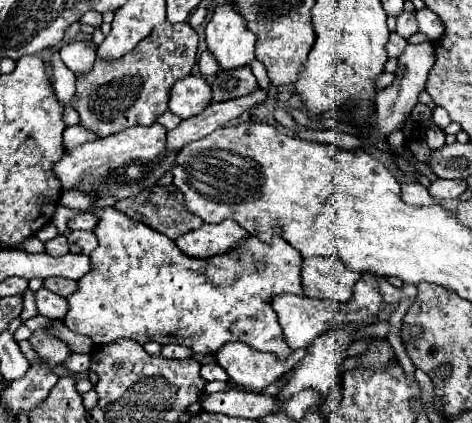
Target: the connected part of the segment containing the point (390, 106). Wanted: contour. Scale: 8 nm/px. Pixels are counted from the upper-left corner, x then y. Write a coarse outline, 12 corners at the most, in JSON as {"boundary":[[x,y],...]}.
{"boundary":[[408,43],[396,79],[376,93],[376,131],[390,135],[418,103],[434,43]]}

